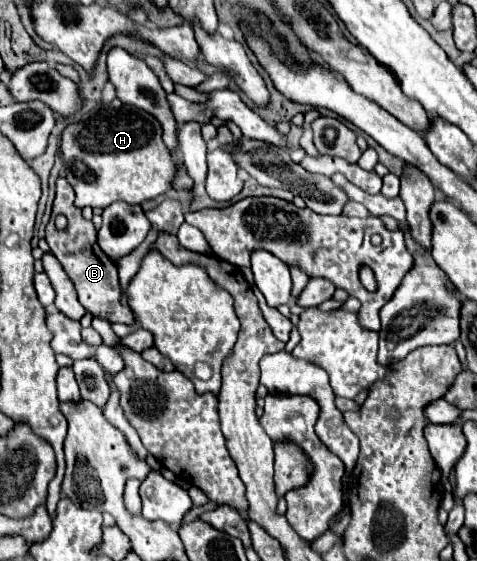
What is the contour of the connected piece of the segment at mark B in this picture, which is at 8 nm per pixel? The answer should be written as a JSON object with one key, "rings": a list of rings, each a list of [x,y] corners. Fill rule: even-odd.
{"rings":[[[59,176],[55,182],[55,202],[53,202],[53,214],[51,220],[45,228],[45,240],[51,248],[51,252],[59,258],[59,262],[63,264],[65,272],[69,274],[69,278],[73,280],[77,294],[79,294],[79,302],[83,304],[83,308],[87,312],[91,312],[93,316],[101,316],[107,322],[123,322],[123,324],[133,324],[133,312],[129,306],[121,306],[119,298],[121,298],[121,288],[119,288],[119,280],[117,280],[117,264],[99,248],[97,244],[97,228],[91,220],[85,220],[81,216],[81,208],[77,208],[73,204],[73,186]],[[57,214],[65,214],[69,220],[67,230],[59,232],[55,228],[55,216]]]}

